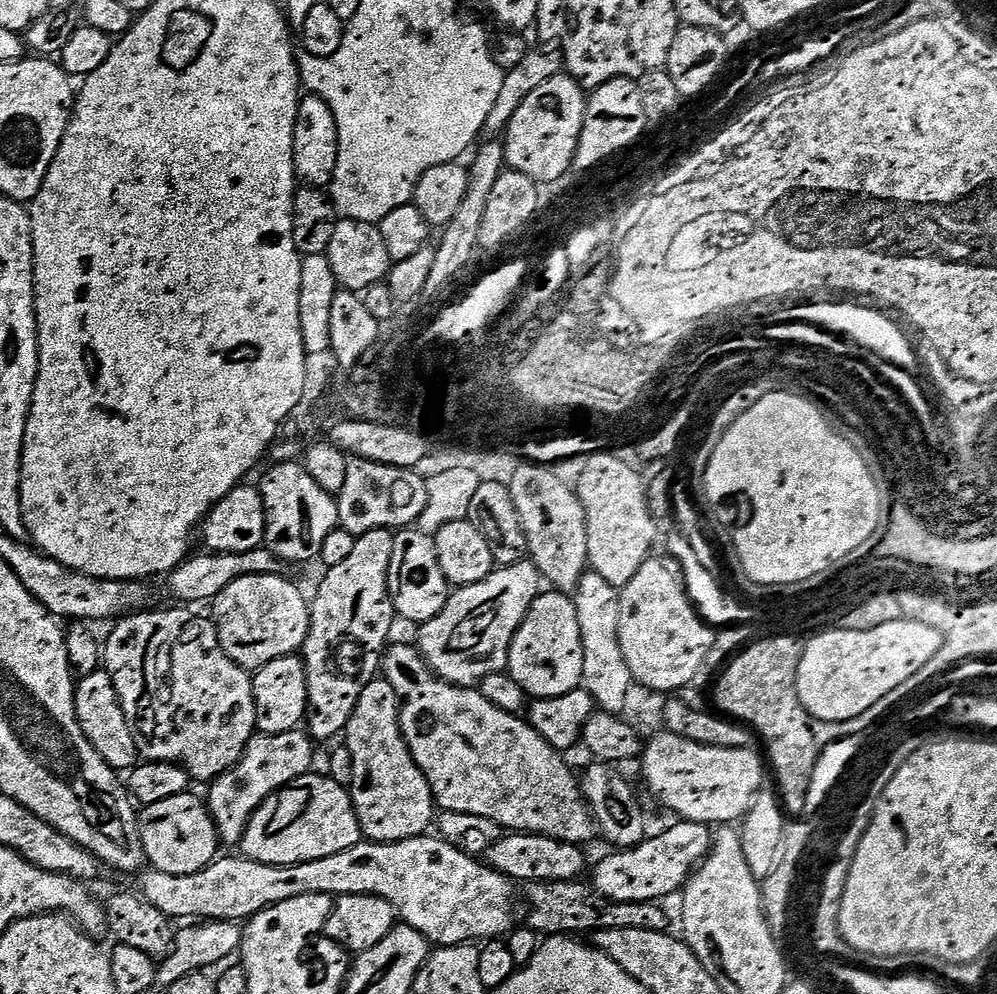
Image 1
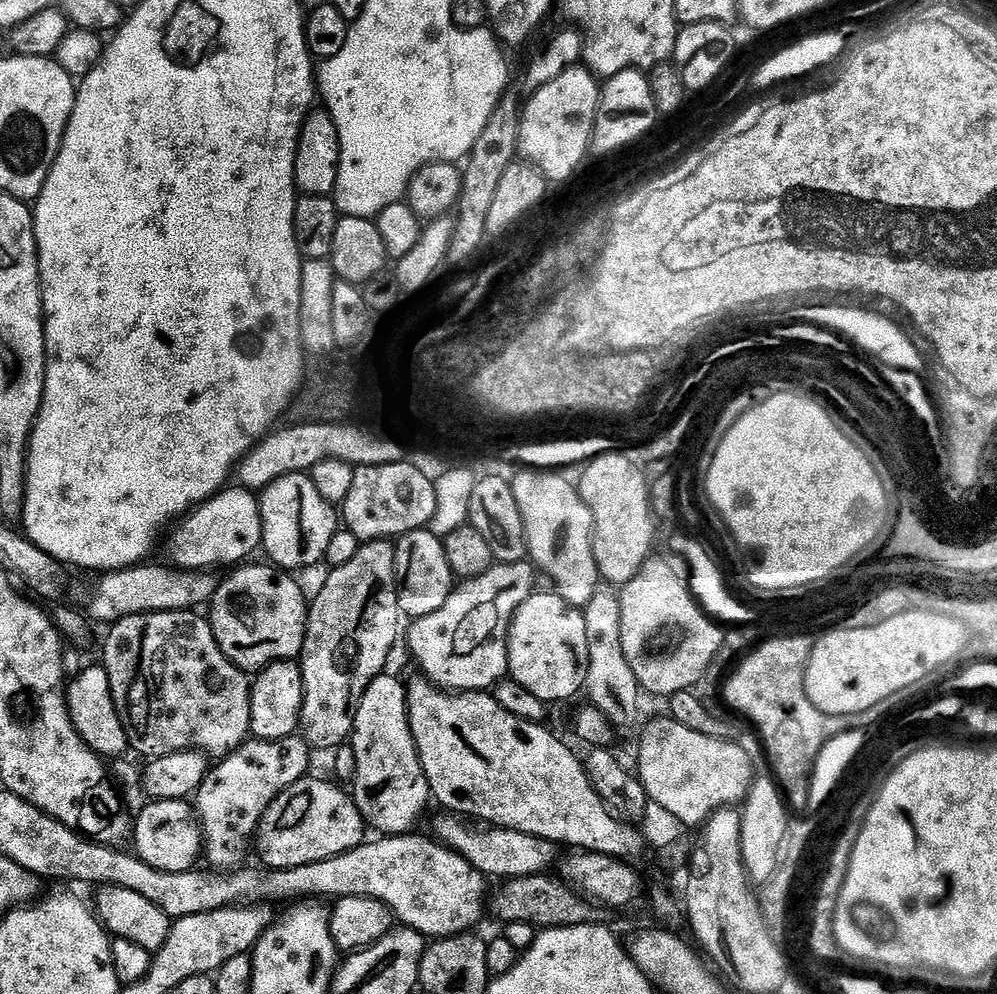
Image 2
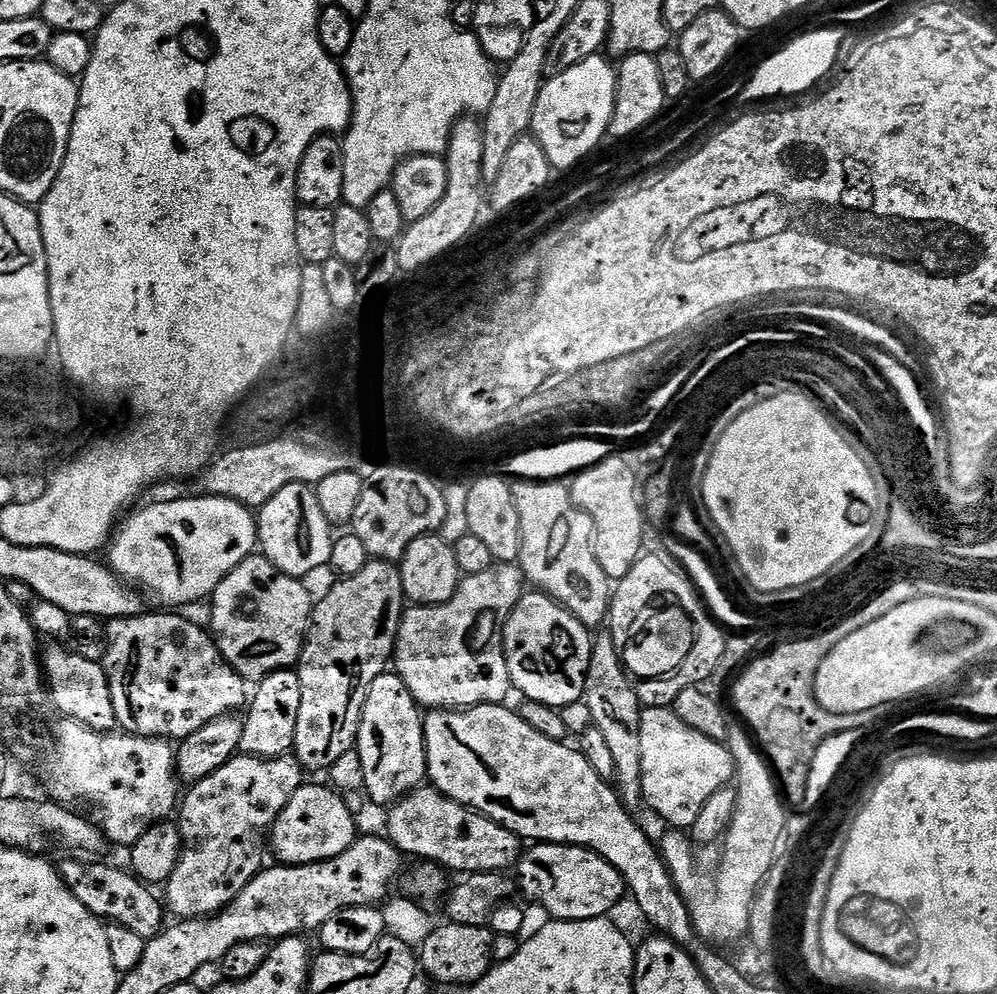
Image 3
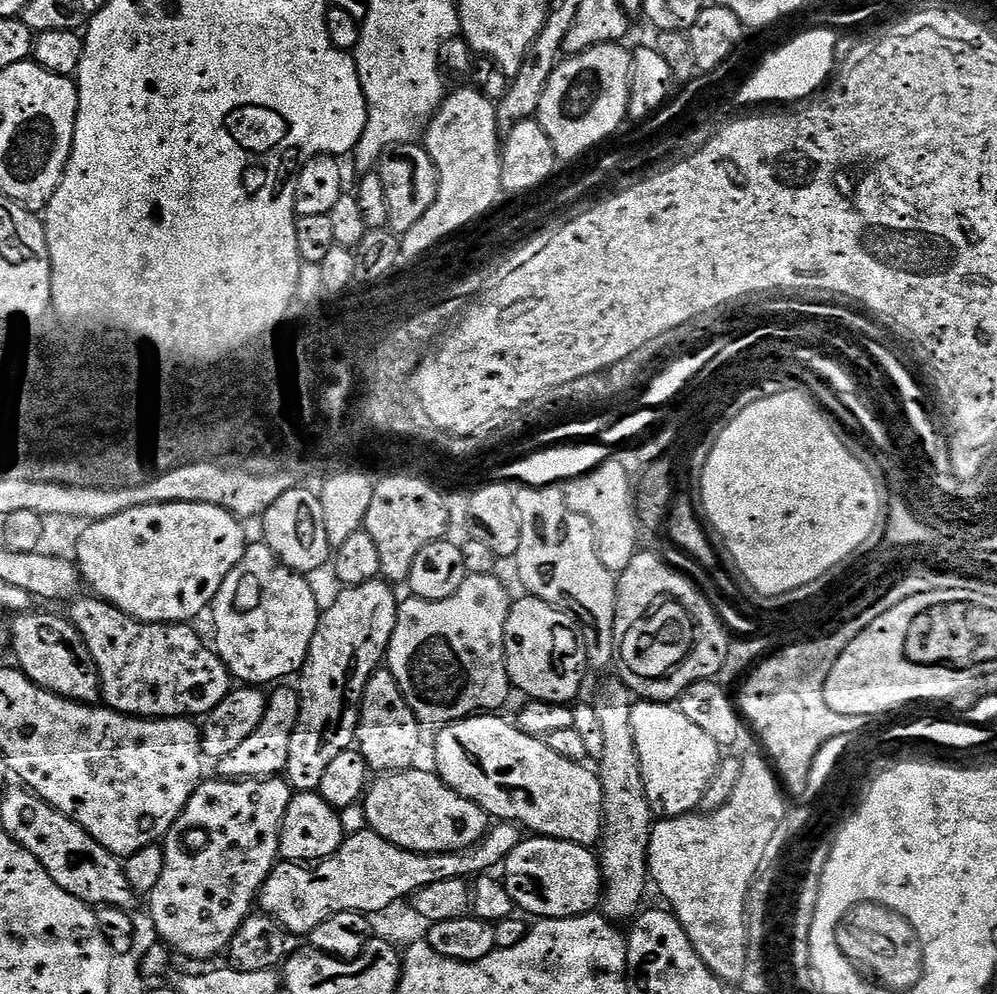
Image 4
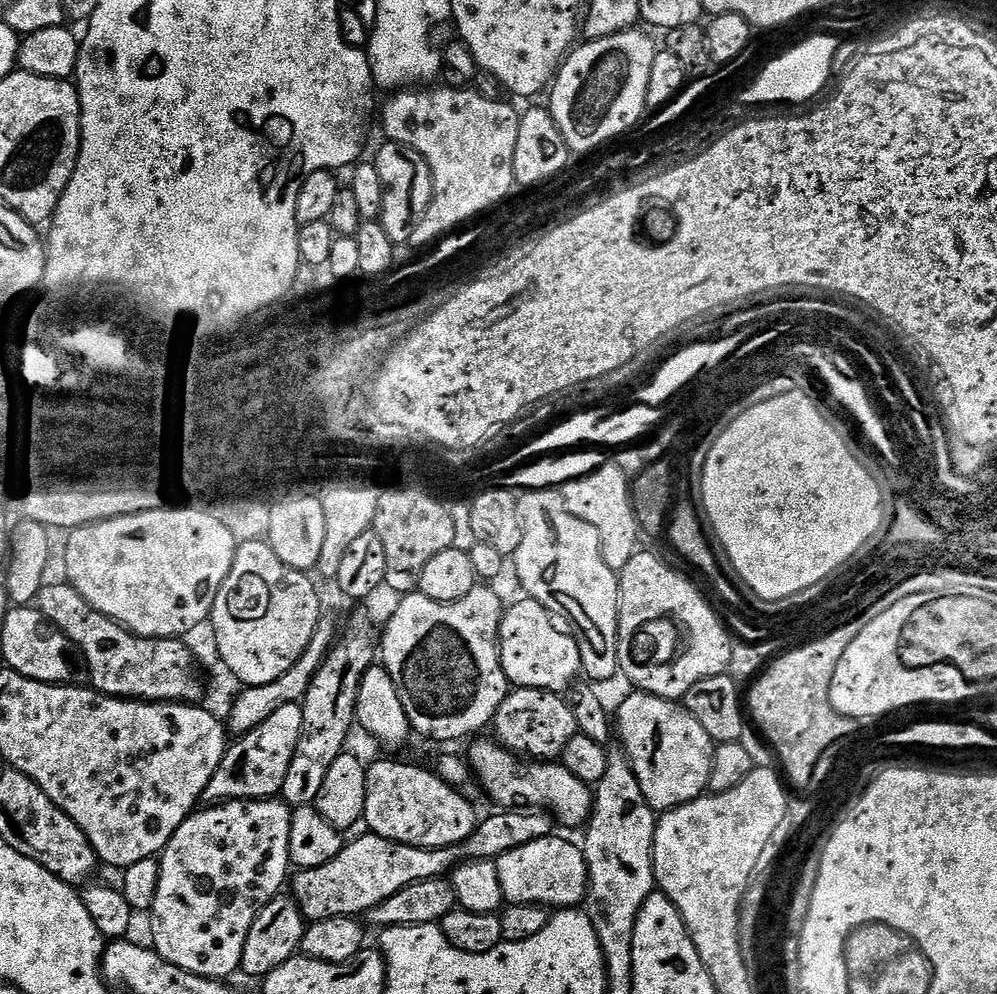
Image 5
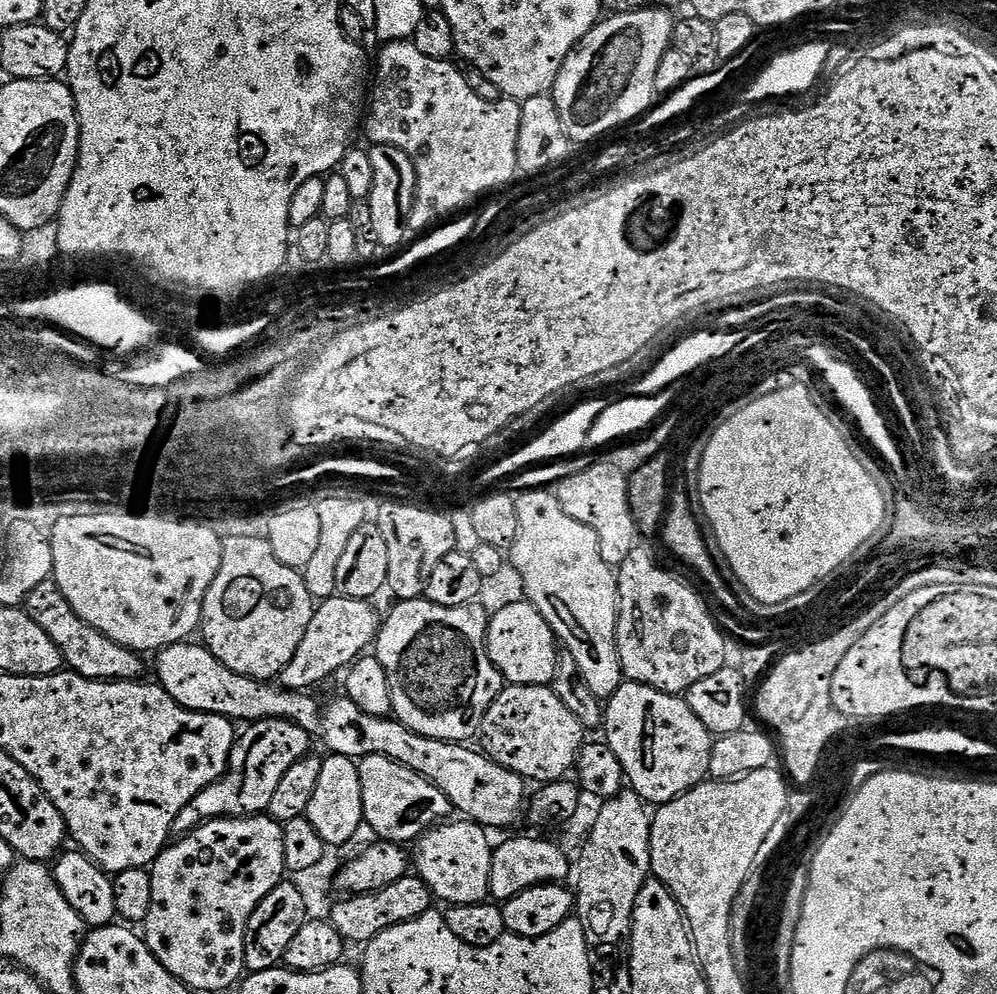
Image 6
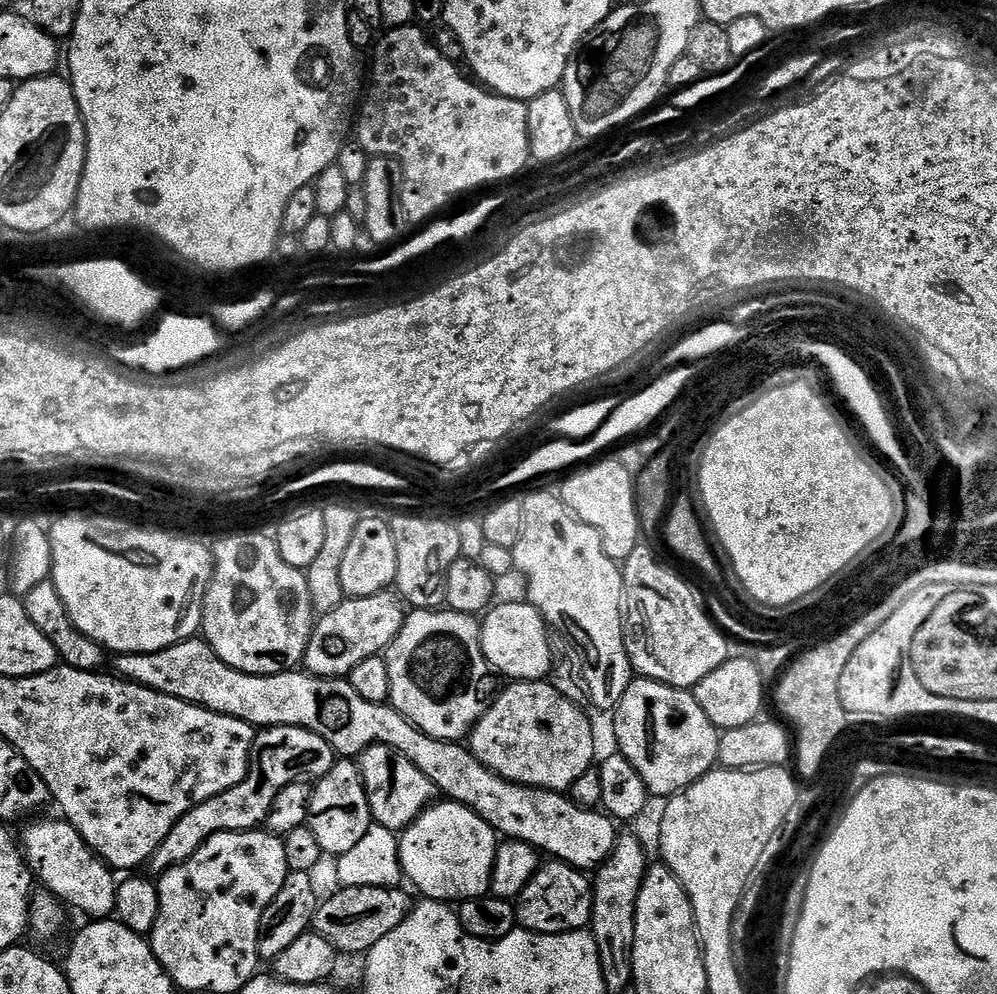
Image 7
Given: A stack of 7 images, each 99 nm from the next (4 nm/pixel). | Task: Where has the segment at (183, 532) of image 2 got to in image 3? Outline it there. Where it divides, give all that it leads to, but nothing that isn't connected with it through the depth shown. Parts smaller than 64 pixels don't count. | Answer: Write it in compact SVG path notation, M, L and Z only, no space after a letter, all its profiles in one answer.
M192 494L178 501L147 504L145 508L137 507L135 511L128 514L133 516L125 515L122 523L113 531L106 548L106 553L108 552L106 563L121 580L131 582L145 593L153 592L164 603L161 605L169 609L183 609L180 608L183 604L192 604L195 600L207 601L216 591L217 586L247 556L257 551L257 517L253 509L247 508L245 504L240 504L236 500L225 496Z

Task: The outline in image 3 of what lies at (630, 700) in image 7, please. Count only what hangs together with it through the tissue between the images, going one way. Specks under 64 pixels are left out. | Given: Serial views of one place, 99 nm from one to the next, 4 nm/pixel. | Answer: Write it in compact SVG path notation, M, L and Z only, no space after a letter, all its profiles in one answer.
M671 707L644 708L640 714L640 733L642 734L642 790L643 803L649 804L662 819L676 830L691 830L698 814L702 814L702 806L718 790L729 787L736 774L736 762L732 753L721 741L706 738L706 734L698 734L682 718L676 716Z

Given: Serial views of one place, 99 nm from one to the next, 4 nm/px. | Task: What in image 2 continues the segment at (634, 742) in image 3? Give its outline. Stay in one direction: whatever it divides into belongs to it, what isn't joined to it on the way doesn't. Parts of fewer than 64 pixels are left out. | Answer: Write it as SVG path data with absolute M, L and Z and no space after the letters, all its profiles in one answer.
M597 590L594 598L583 608L588 639L588 683L586 696L592 705L605 715L613 729L632 728L640 708L642 689L634 678L634 670L622 654L622 614L620 597L615 591Z

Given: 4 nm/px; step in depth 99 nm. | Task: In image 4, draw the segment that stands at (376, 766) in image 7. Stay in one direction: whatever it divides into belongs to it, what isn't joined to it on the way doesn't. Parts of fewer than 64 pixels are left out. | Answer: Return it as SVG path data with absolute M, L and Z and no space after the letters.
M420 767L380 774L371 781L362 800L369 829L386 842L411 852L461 852L473 848L490 827L488 813L462 798L435 771Z

